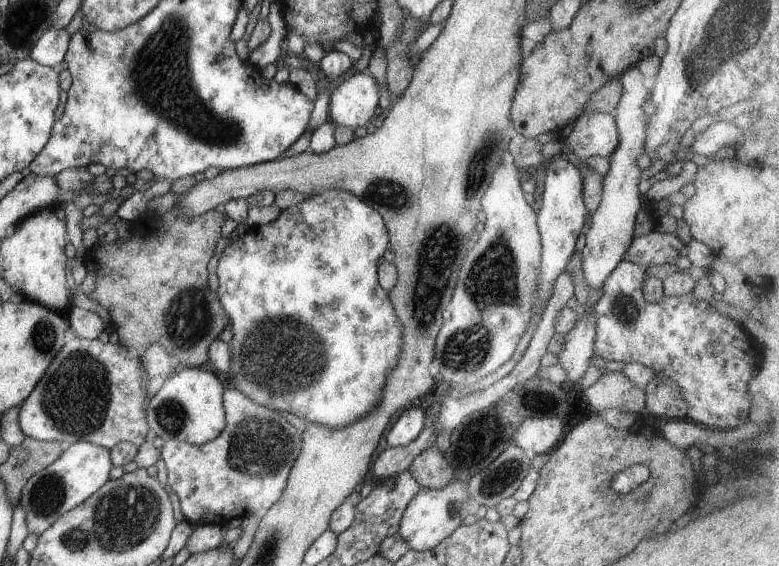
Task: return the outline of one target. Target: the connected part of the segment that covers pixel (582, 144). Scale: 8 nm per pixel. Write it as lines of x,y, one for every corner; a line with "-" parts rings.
586,111
573,122
573,130
564,140
566,148
576,154
578,160
585,161
590,156
610,156
618,146
619,132
615,118
610,113

